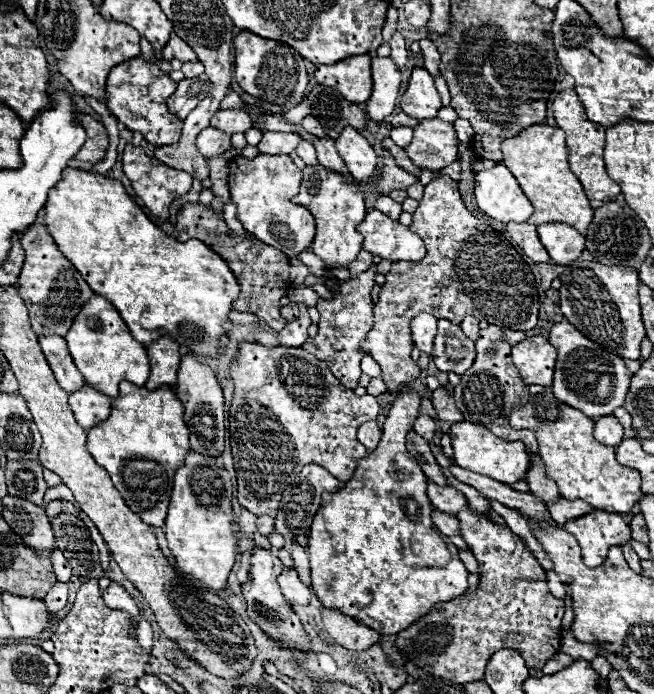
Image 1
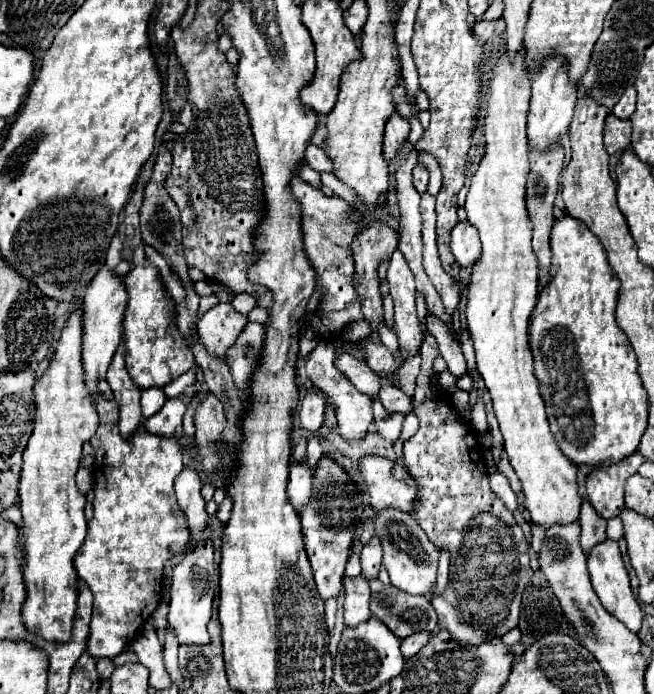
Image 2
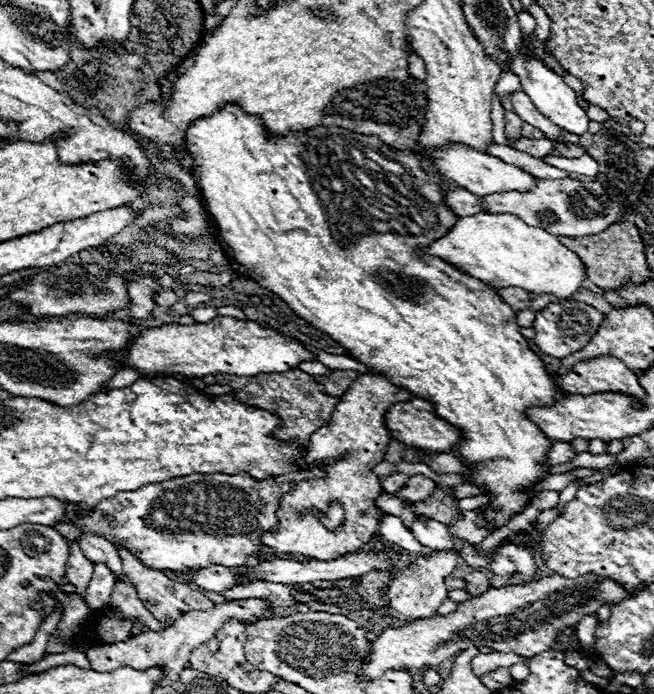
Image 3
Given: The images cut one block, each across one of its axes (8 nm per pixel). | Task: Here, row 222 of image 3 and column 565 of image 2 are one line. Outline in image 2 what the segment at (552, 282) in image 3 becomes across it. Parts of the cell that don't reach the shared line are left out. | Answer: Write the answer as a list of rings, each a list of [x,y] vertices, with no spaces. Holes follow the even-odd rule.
[[[508,56],[498,58],[494,72],[496,76],[482,118],[486,154],[472,178],[464,204],[468,222],[478,228],[482,242],[482,254],[472,266],[466,322],[474,340],[480,376],[492,396],[508,460],[522,482],[524,508],[532,514],[534,524],[550,528],[580,518],[582,494],[578,486],[578,466],[562,454],[550,432],[528,346],[528,318],[540,294],[538,262],[530,244],[532,222],[526,208],[526,180],[530,174],[526,136],[530,76],[522,66],[522,56],[518,56],[514,64]]]

